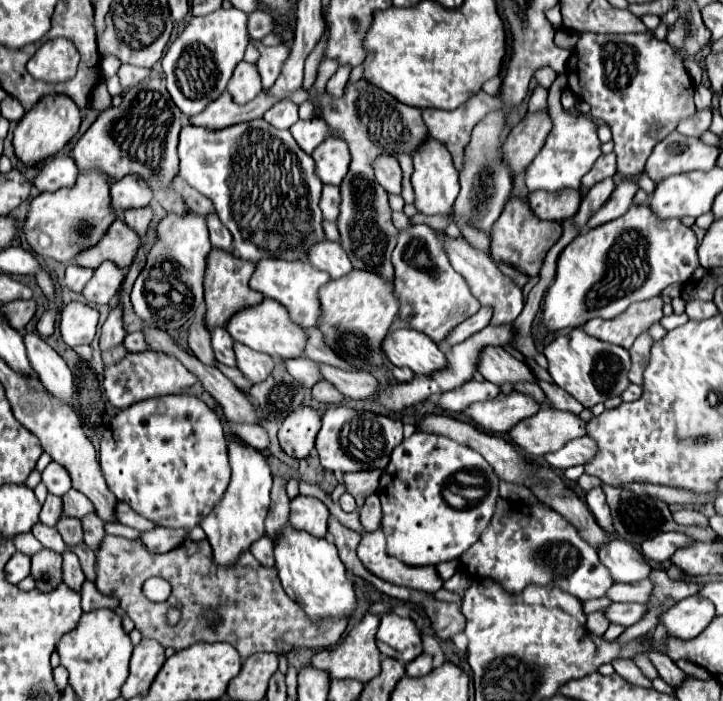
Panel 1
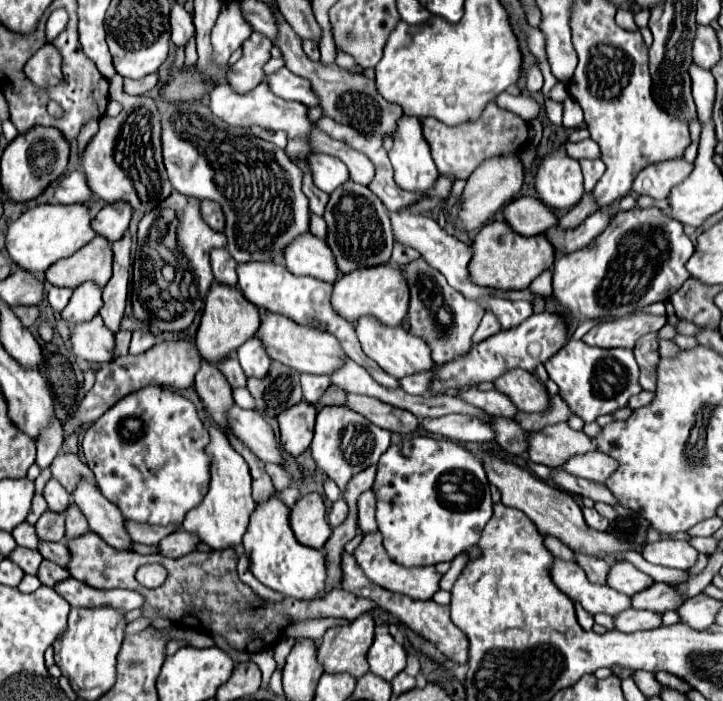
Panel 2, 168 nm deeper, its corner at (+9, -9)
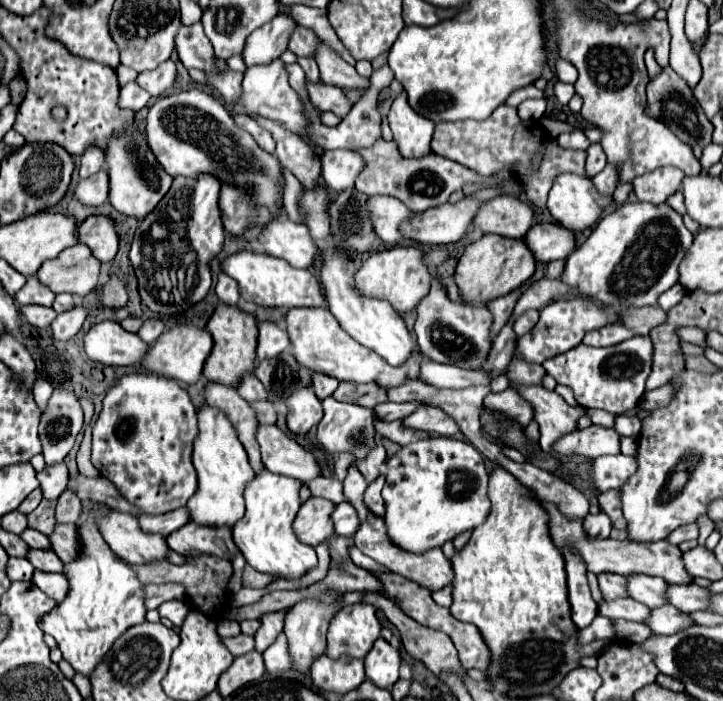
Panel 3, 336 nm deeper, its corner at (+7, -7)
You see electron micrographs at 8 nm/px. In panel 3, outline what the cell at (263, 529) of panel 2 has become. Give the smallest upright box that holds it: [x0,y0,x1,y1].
[232,470,318,578]

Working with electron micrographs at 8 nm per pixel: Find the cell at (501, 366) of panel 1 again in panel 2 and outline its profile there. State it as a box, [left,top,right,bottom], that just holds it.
[494,370,548,412]

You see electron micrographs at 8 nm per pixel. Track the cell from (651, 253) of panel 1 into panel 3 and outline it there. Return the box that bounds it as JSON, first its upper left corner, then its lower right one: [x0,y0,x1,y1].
[562,202,692,308]

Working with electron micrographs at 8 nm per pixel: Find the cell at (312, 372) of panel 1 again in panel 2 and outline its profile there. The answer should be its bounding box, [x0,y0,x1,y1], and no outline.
[300,374,330,404]

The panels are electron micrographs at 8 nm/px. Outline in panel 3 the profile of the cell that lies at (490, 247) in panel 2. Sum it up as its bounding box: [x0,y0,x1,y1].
[454,234,536,306]

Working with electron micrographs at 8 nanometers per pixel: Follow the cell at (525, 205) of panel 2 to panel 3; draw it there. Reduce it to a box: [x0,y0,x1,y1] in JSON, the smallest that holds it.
[470,196,534,238]

